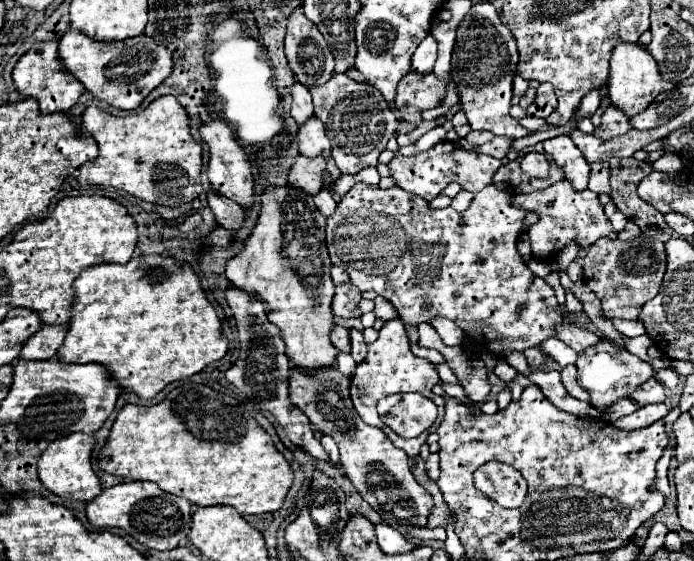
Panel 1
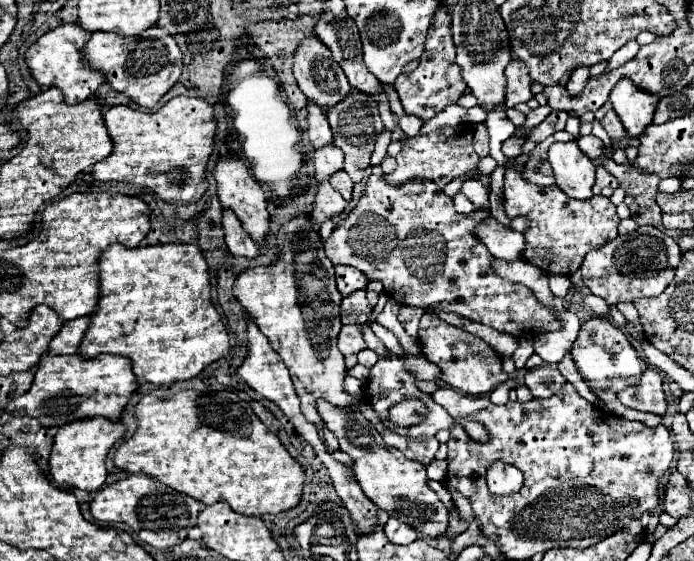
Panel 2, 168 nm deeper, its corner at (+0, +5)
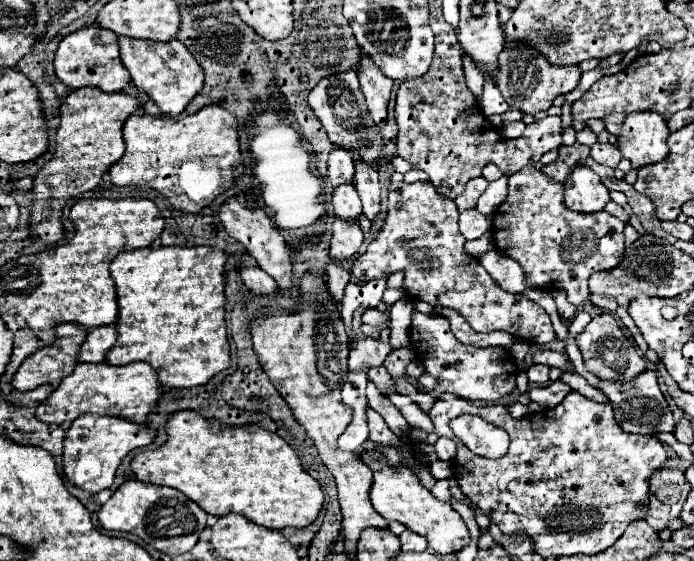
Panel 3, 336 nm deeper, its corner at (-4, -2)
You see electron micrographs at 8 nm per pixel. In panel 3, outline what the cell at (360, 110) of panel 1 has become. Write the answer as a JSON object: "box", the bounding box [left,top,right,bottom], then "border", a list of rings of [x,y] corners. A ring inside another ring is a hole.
{"box":[356,161,380,223],"border":[[[356,161],[356,189],[364,205],[364,215],[370,223],[380,213],[380,183],[378,183],[378,169],[364,161]]]}

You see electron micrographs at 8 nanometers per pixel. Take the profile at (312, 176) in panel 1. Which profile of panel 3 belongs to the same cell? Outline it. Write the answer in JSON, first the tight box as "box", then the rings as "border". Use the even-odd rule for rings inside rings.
{"box":[330,219,362,261],"border":[[[334,219],[334,233],[330,241],[330,257],[336,261],[350,261],[358,255],[362,245],[362,229],[360,225],[352,225],[346,221]]]}

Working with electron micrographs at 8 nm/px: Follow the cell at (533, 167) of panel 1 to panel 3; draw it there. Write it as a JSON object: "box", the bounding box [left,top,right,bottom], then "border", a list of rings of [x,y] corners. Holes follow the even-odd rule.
{"box":[492,167,624,307],"border":[[[524,167],[508,175],[506,201],[492,217],[496,249],[520,263],[528,287],[562,289],[574,307],[590,297],[588,279],[598,271],[610,271],[624,259],[624,223],[606,211],[572,213],[564,205],[564,183],[546,177],[536,167]]]}

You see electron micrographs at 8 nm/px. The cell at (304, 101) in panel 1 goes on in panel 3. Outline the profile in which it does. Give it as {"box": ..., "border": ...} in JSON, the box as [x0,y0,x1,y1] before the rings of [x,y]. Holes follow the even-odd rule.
{"box":[328,149,354,185],"border":[[[332,149],[330,153],[330,161],[328,161],[328,175],[332,179],[332,185],[344,185],[344,183],[354,183],[354,159],[350,155],[350,151],[344,149]]]}

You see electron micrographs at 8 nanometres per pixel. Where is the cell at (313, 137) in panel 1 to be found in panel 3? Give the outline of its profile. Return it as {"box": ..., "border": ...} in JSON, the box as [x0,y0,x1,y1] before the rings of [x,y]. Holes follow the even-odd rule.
{"box":[332,185,362,223],"border":[[[340,185],[340,187],[336,187],[334,193],[332,193],[332,205],[334,205],[336,217],[340,217],[344,221],[360,223],[362,203],[360,203],[360,197],[358,197],[354,185]]]}

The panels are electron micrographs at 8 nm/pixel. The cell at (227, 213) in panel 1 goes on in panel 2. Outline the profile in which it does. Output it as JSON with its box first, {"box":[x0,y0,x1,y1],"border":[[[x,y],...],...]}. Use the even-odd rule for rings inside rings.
{"box":[222,208,258,258],"border":[[[224,208],[222,226],[224,226],[228,250],[232,254],[236,254],[236,256],[248,256],[248,258],[258,256],[258,244],[250,238],[250,234],[244,230],[244,226],[238,220],[238,216],[230,208]]]}

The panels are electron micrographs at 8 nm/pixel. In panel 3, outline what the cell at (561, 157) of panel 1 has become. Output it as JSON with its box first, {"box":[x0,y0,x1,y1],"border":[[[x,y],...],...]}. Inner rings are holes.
{"box":[564,165,610,213],"border":[[[576,165],[570,177],[574,185],[566,185],[564,193],[564,203],[568,209],[578,213],[596,213],[606,207],[606,203],[610,201],[608,189],[602,185],[600,177],[592,169]]]}

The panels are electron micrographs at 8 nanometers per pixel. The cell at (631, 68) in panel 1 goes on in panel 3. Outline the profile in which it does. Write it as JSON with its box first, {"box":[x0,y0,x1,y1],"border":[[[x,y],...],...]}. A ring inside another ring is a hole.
{"box":[618,113,670,169],"border":[[[630,113],[618,135],[618,149],[634,169],[660,163],[668,157],[666,145],[670,131],[658,113]]]}

